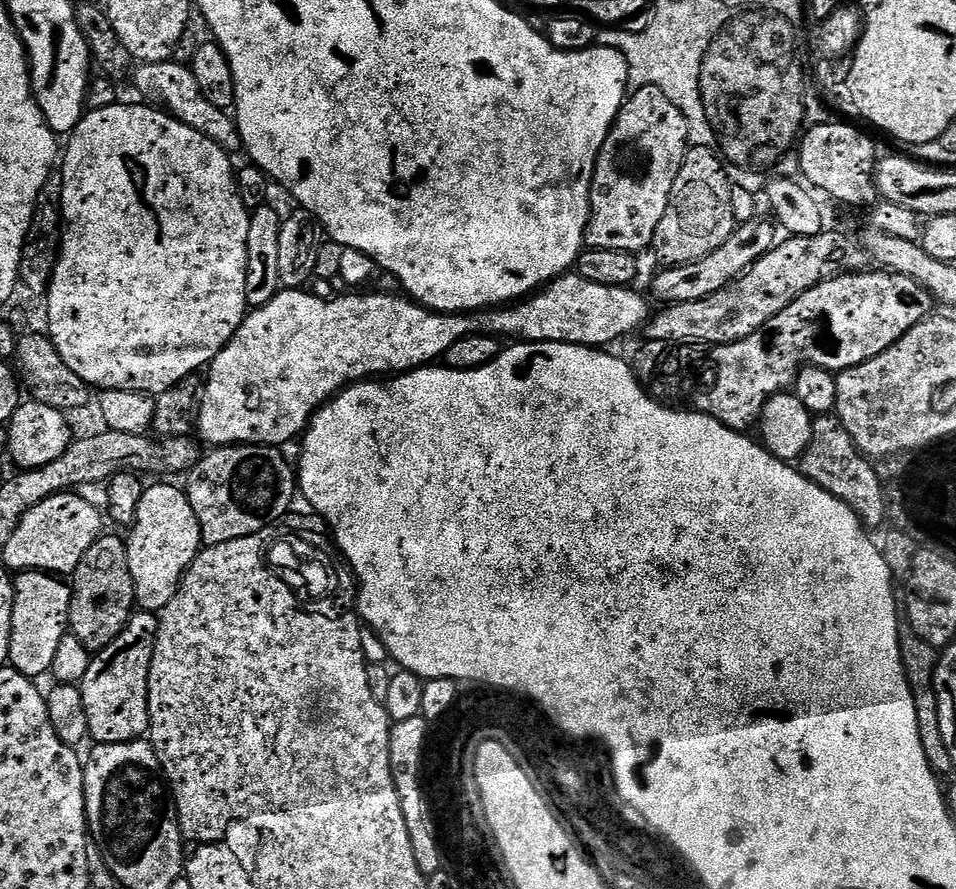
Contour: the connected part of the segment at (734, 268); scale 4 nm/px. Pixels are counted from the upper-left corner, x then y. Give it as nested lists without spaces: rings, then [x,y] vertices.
[[[757,218],[737,226],[728,241],[722,243],[722,246],[709,256],[702,257],[692,264],[678,265],[676,268],[665,267],[658,271],[660,273],[652,280],[652,292],[661,300],[659,303],[667,306],[701,300],[713,296],[732,281],[739,280],[750,266],[754,266],[754,262],[758,262],[758,258],[762,258],[778,243],[777,225],[771,219],[768,220]]]

